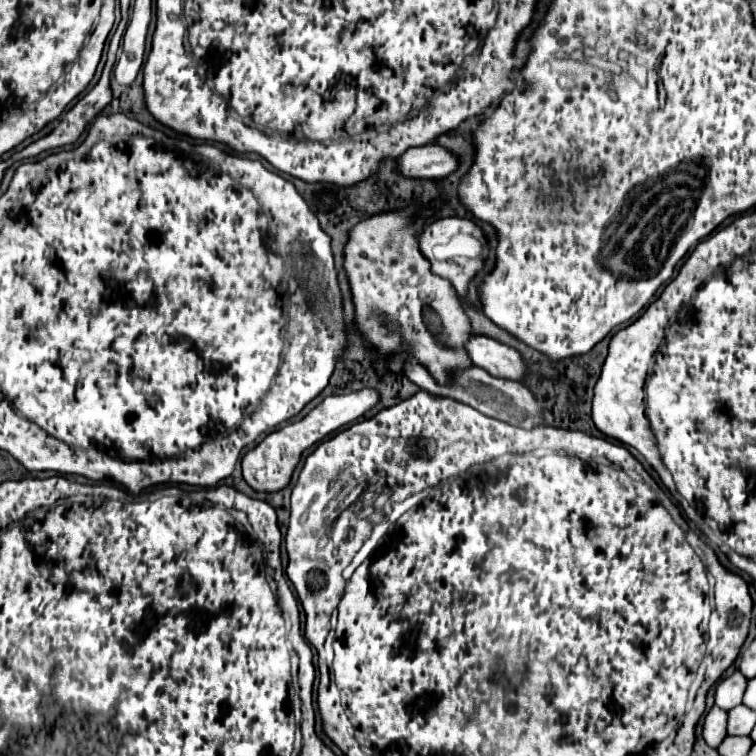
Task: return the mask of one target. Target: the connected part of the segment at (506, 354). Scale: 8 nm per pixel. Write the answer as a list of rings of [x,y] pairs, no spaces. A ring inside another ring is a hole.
[[[473,336],[465,348],[473,364],[487,370],[495,378],[523,382],[527,376],[527,364],[523,356],[507,344],[501,344],[489,336]]]

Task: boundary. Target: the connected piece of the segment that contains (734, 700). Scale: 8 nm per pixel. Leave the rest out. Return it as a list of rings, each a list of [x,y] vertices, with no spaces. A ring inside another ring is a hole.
[[[735,670],[731,676],[727,676],[725,680],[721,680],[717,684],[715,704],[723,710],[731,710],[731,708],[739,706],[743,702],[745,688],[747,688],[747,678],[739,670]]]

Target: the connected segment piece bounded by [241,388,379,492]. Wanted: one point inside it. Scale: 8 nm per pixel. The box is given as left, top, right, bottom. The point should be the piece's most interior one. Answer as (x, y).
(268, 467)

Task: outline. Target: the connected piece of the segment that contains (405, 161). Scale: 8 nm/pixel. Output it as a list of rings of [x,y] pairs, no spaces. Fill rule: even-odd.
[[[439,144],[409,148],[397,158],[397,170],[407,178],[445,178],[457,168],[459,158]]]

